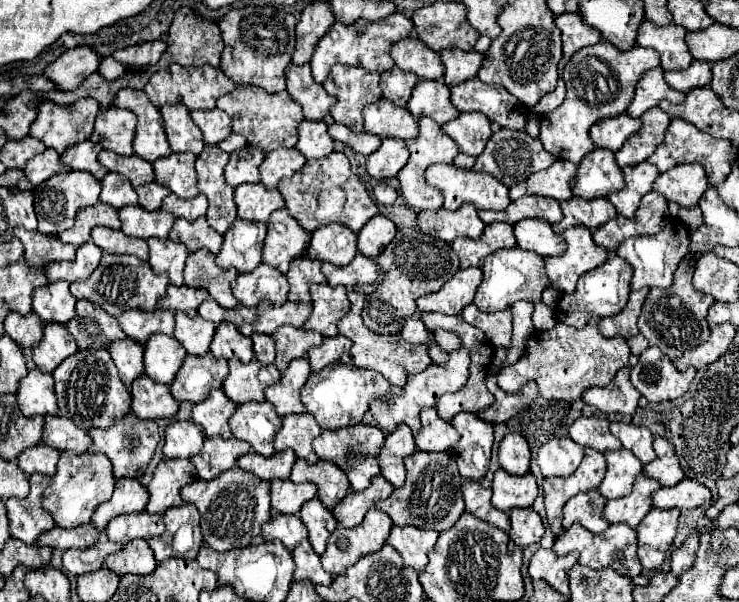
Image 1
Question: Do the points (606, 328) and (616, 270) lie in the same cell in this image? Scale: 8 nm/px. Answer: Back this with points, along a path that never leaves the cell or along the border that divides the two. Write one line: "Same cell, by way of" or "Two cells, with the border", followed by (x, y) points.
Two cells, with the border (601, 318), (614, 316), (621, 312), (627, 305), (632, 291)

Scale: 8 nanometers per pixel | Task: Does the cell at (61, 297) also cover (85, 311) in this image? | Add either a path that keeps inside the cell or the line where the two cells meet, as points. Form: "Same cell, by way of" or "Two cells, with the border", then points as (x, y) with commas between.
Two cells, with the border (66, 324), (71, 318), (73, 318), (73, 316), (75, 316), (75, 304), (78, 301)

